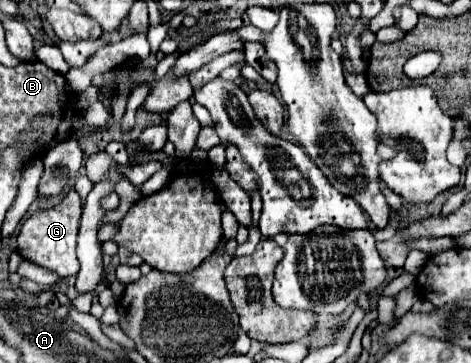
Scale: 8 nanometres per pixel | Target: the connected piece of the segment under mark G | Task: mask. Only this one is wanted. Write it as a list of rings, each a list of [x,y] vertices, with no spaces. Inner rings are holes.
[[[71,189],[63,203],[53,207],[51,211],[37,211],[33,217],[29,217],[17,237],[19,243],[19,255],[35,265],[41,265],[45,269],[55,271],[59,277],[71,277],[79,271],[79,261],[75,255],[77,245],[77,227],[79,227],[79,215],[81,215],[81,201],[75,189]]]

